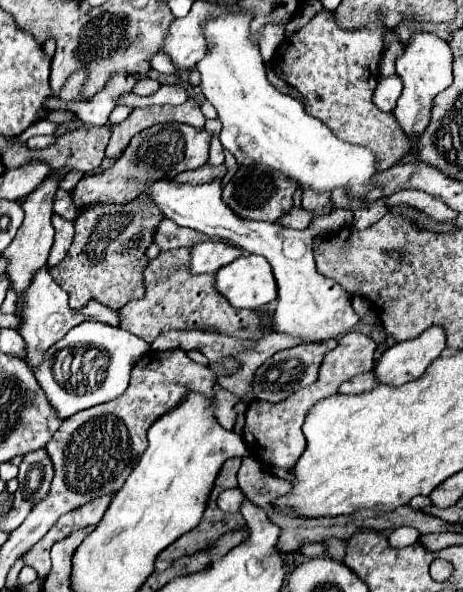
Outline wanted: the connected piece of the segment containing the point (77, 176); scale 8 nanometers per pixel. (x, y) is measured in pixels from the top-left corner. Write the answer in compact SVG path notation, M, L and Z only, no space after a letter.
M70 171L68 175L64 176L64 179L60 182L60 188L66 190L66 191L72 191L77 183L81 180L83 177L83 174L78 171Z

